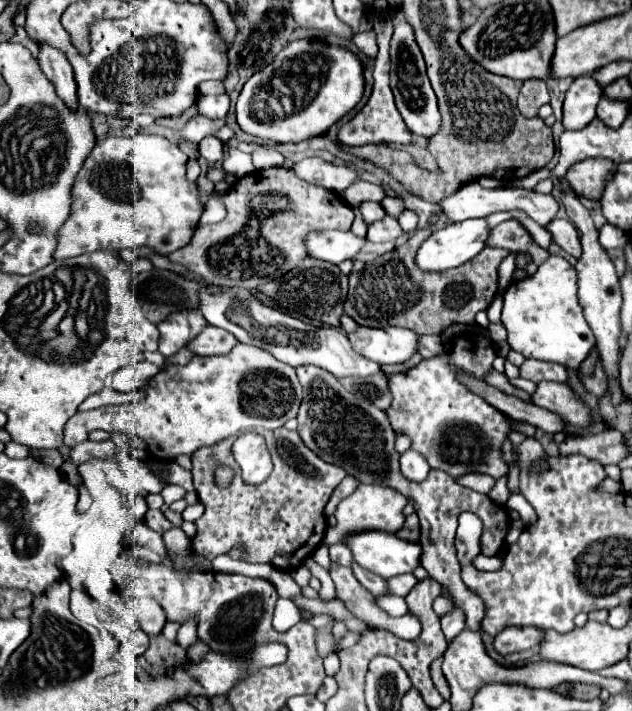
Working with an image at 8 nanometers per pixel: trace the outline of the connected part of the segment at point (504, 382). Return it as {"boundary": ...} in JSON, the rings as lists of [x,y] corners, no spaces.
{"boundary":[[[493,370],[493,372],[491,372],[491,376],[487,376],[487,380],[485,380],[485,382],[487,382],[487,384],[491,384],[493,388],[501,390],[501,392],[507,392],[509,396],[513,394],[513,396],[517,396],[519,400],[527,400],[527,402],[531,402],[527,392],[523,392],[523,390],[519,390],[519,388],[511,386],[511,384],[509,384],[509,380],[507,380],[507,376],[505,376],[505,374],[499,374],[497,370]]]}

